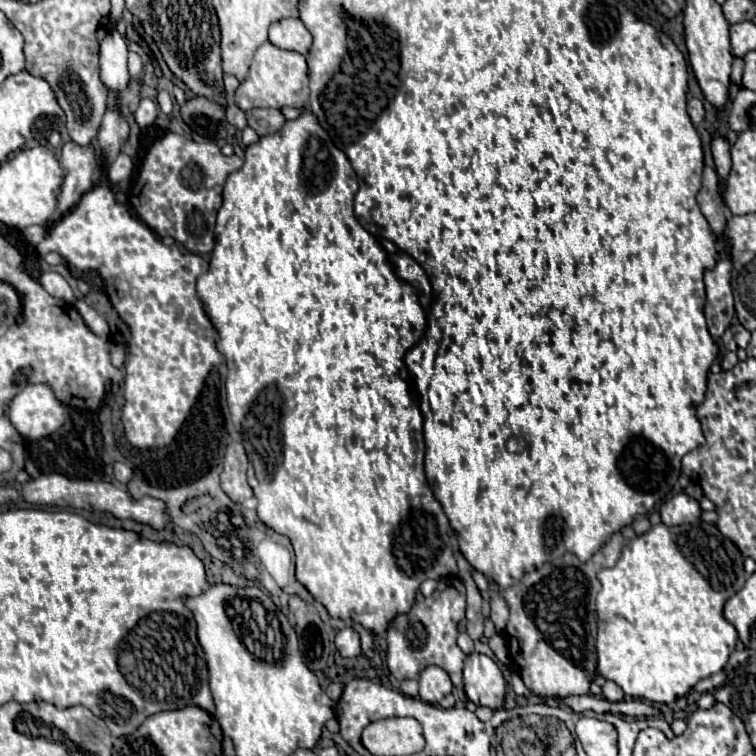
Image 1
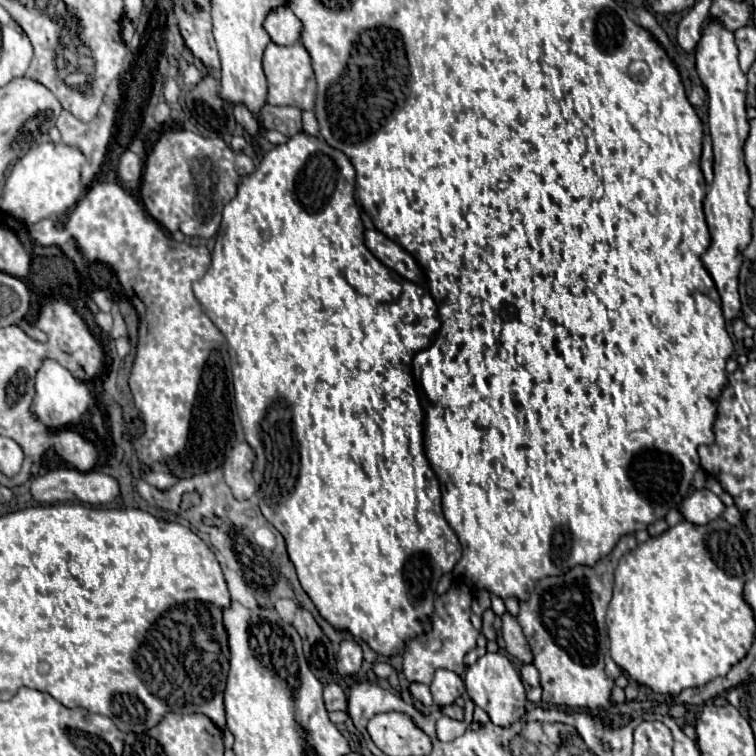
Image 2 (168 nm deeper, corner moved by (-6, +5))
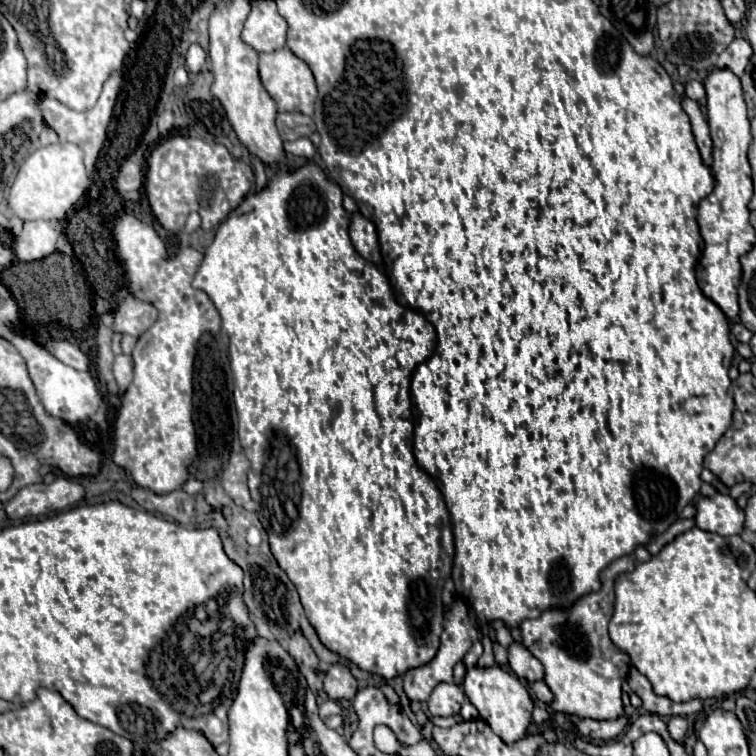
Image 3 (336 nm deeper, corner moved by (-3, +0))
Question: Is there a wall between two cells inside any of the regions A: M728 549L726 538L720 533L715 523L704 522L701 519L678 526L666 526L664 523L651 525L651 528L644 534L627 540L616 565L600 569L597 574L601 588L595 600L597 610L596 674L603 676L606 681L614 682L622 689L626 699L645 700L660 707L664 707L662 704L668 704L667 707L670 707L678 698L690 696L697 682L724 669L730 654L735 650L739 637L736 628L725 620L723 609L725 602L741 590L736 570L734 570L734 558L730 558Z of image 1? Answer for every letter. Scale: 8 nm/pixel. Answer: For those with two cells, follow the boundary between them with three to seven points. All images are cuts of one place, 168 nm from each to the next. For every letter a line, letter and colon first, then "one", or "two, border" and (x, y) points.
A: one

